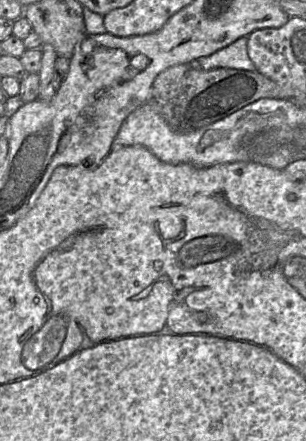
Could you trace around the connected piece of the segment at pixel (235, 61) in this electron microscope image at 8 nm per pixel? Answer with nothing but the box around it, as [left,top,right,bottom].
[197,36,255,71]

